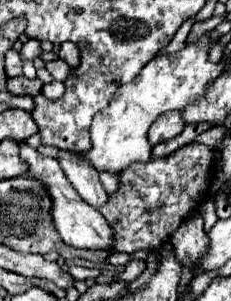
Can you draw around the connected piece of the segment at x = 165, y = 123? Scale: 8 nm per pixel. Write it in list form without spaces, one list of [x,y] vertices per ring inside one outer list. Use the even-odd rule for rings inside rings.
[[[174,110],[170,114],[162,114],[154,120],[154,124],[150,126],[150,132],[148,132],[148,140],[152,146],[160,144],[160,142],[166,142],[170,138],[174,138],[176,134],[182,132],[182,112],[180,110]]]

